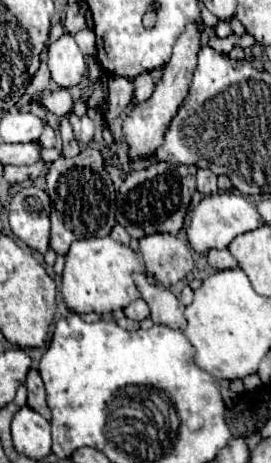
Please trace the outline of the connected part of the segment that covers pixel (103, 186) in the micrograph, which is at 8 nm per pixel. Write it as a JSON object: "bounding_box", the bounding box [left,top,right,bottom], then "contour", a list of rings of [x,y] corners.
{"bounding_box":[47,143,115,255],"contour":[[[89,143],[73,159],[59,157],[47,171],[47,193],[51,197],[51,247],[65,255],[73,241],[107,237],[115,225],[115,187],[103,165],[101,151]]]}

